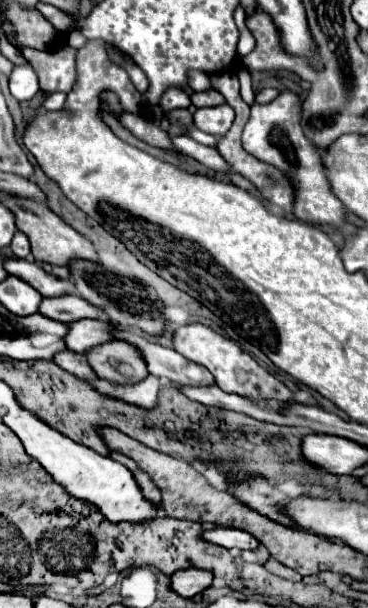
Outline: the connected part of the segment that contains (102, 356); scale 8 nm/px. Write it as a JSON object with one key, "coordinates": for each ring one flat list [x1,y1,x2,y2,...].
{"coordinates":[[117,339,87,351,87,361,103,379,111,379,113,383,137,383,147,377,147,367,139,351]]}

